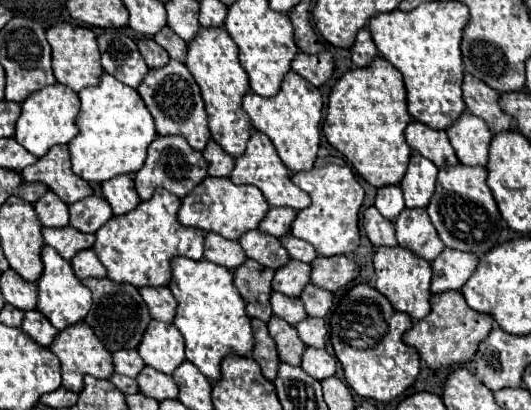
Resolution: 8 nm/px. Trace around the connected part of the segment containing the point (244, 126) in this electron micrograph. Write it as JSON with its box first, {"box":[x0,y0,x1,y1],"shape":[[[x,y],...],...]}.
{"box":[185,29,251,157],"shape":[[[201,29],[201,33],[197,33],[197,37],[189,43],[185,65],[201,87],[213,141],[231,157],[241,157],[251,137],[249,115],[243,109],[243,97],[249,93],[249,75],[237,59],[235,41],[227,37],[225,29]]]}

